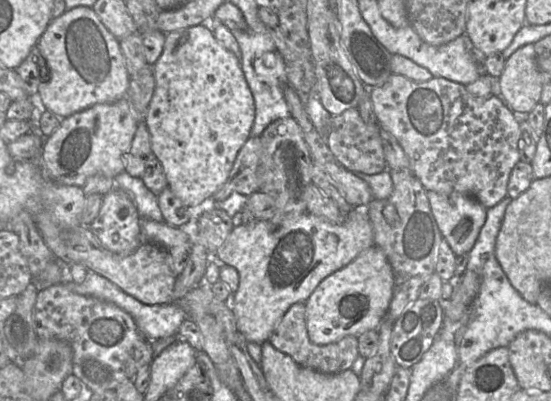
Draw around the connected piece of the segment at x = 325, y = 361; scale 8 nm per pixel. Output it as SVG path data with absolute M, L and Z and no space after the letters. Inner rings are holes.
M297 302L289 307L275 326L268 340L277 350L290 355L299 365L323 373L345 371L351 368L359 355L358 337L355 335L347 335L336 342L326 345L312 343L307 332L305 302Z

